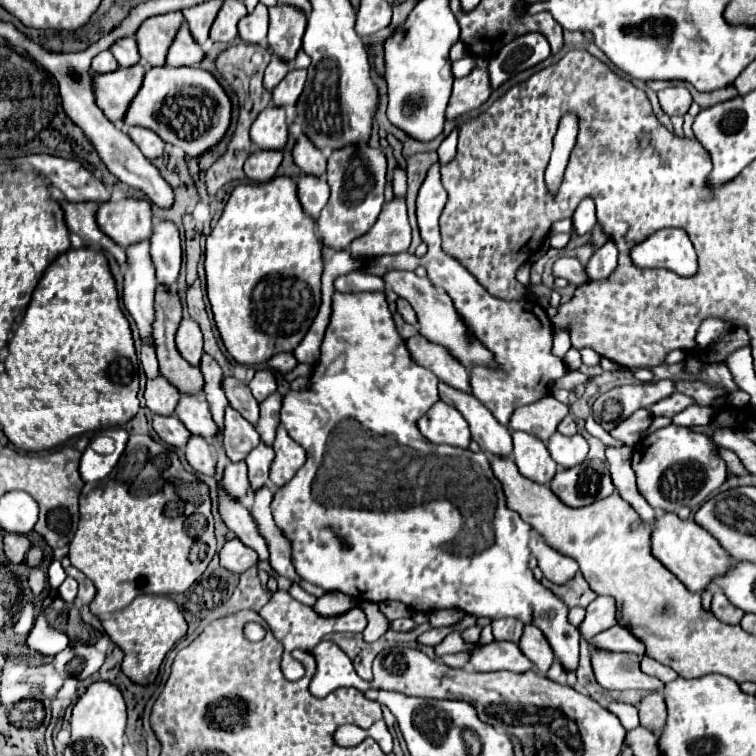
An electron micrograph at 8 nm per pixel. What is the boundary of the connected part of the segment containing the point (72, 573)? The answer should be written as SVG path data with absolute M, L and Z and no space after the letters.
M67 567L65 571L67 571L67 575L69 575L69 577L75 577L75 579L77 579L77 583L79 583L77 599L81 599L81 603L83 603L83 605L89 605L89 603L93 601L95 593L97 593L95 585L93 585L93 583L91 583L91 581L81 573L81 571L77 571L75 567Z

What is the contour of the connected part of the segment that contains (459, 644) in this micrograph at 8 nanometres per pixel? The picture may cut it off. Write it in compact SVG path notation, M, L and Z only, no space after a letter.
M451 631L439 645L435 645L435 655L441 657L447 653L459 653L459 651L467 651L467 649L473 649L473 645L465 645L461 635L457 631Z

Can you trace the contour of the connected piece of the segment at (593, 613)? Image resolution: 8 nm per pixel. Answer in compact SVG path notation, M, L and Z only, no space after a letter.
M597 597L593 603L589 603L585 619L581 621L579 633L583 639L589 639L609 627L613 627L615 621L615 601L611 597Z

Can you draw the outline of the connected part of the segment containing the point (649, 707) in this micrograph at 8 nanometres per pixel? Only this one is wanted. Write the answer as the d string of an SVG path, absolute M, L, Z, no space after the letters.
M651 693L651 695L643 697L641 703L637 705L637 711L639 711L641 727L649 729L651 733L657 733L663 729L667 711L665 711L665 701L663 701L661 693Z

